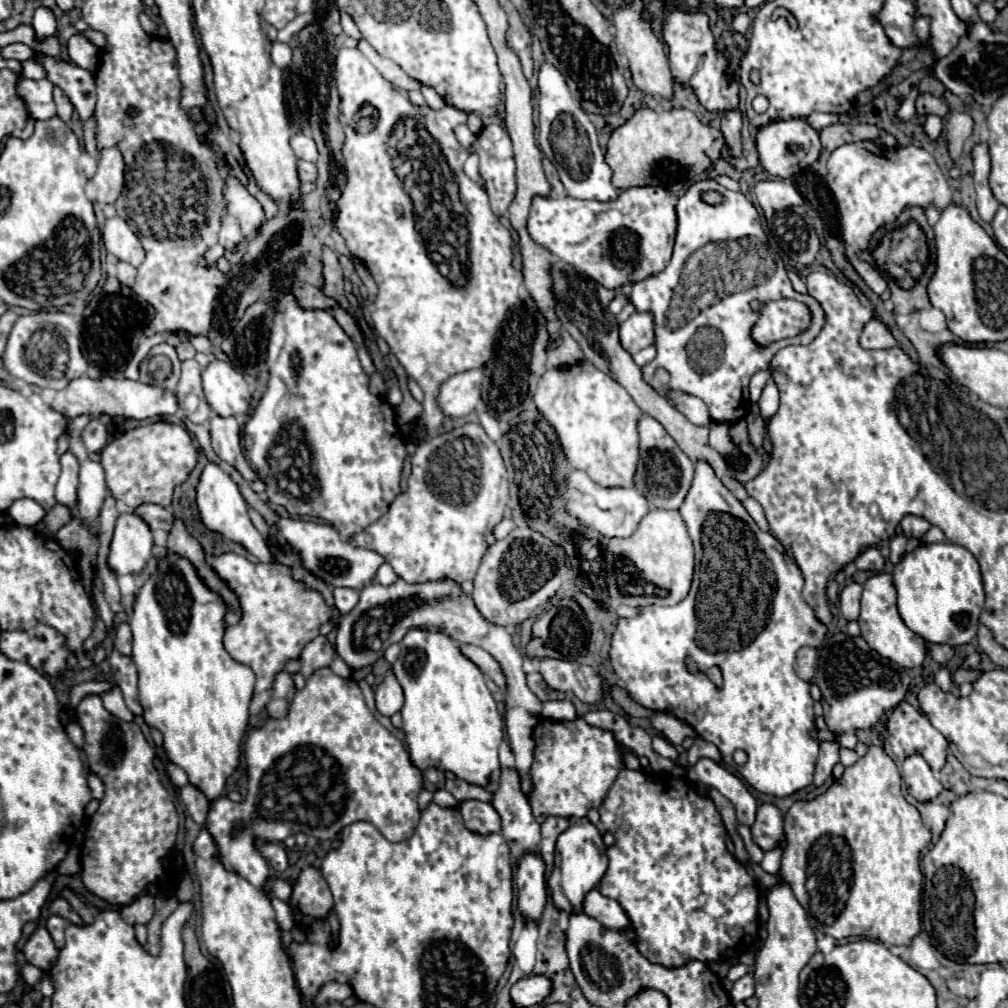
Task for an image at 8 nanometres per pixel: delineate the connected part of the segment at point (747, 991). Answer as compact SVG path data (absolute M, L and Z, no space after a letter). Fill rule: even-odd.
M749 971L747 975L743 975L739 981L733 983L733 989L731 989L731 1003L737 1005L739 1001L751 997L755 991L753 991L753 985L755 985L755 979L753 979L753 971Z

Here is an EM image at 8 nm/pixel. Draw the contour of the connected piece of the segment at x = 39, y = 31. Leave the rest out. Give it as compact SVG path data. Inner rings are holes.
M39 7L35 11L35 19L33 19L33 31L35 31L35 39L43 41L45 37L51 37L57 32L57 22L53 19L53 13L45 7Z

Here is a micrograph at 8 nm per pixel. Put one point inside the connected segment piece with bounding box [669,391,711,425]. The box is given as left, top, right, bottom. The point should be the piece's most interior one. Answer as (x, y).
(694, 409)

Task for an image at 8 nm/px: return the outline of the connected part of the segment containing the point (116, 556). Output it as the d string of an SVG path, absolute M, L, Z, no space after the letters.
M135 513L119 515L109 545L107 565L115 575L137 575L151 559L153 537L149 527Z

